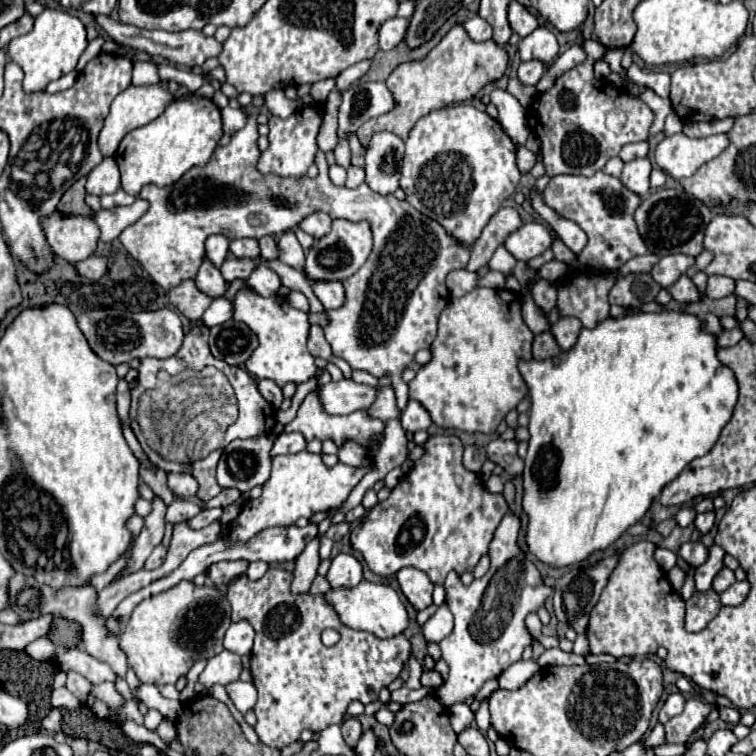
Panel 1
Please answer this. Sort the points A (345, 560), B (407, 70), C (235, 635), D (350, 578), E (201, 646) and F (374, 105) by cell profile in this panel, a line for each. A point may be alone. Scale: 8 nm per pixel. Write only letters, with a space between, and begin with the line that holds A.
A D
B
C
E
F

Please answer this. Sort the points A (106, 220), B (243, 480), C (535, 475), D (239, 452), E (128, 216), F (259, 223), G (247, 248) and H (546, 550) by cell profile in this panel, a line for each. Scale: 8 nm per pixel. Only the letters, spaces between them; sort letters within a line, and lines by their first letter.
A E
B D
C H
F
G

